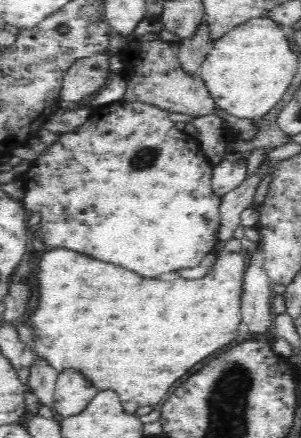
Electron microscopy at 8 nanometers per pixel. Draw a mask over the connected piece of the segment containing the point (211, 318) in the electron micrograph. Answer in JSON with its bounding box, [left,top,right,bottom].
[30,248,249,414]

